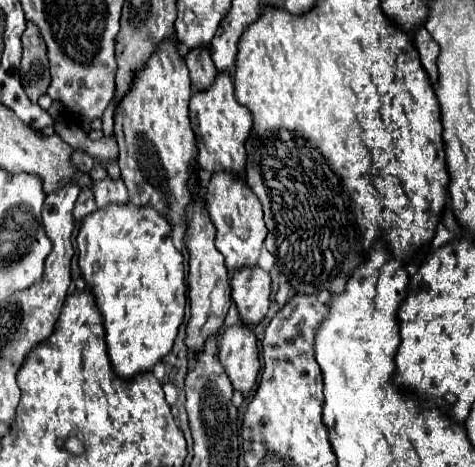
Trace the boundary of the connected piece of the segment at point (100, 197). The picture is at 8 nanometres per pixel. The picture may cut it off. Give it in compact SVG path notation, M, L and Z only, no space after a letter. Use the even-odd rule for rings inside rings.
M109 177L95 183L95 201L99 209L105 209L109 205L125 205L127 203L127 189L119 181L111 181Z

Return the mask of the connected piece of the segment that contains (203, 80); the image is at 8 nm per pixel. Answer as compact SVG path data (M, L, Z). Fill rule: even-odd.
M209 49L207 51L189 51L185 55L185 63L189 67L189 77L191 77L193 89L197 89L197 91L209 89L217 77L215 65L211 63Z

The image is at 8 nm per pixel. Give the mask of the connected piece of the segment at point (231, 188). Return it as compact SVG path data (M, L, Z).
M213 175L207 183L205 207L217 229L215 247L223 253L225 267L229 271L255 267L259 261L259 251L267 237L267 229L263 223L261 203L259 199L255 199L255 193L247 187L247 183L243 179L235 179L235 175Z

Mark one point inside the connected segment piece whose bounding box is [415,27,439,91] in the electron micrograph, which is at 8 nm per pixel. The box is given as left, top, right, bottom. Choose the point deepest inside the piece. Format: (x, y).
(427, 48)

